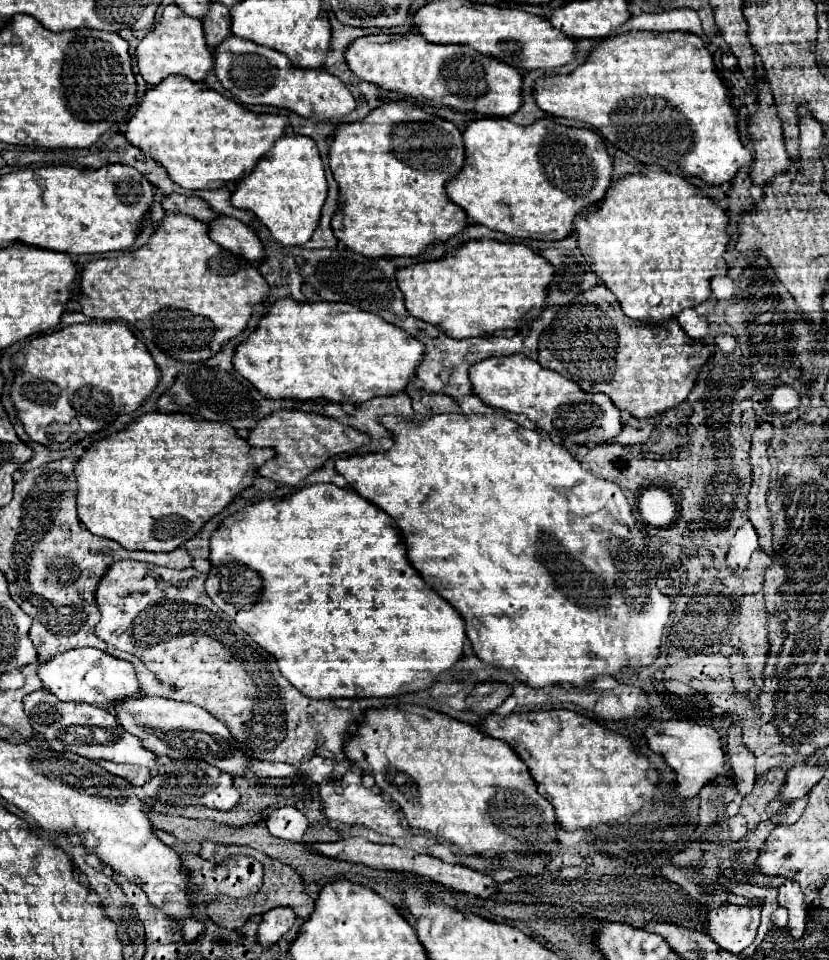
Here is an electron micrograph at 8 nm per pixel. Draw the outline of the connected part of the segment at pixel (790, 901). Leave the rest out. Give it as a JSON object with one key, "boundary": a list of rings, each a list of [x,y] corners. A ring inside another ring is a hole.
{"boundary":[[[786,881],[779,887],[779,896],[776,899],[780,907],[786,907],[789,912],[787,927],[794,939],[800,939],[804,935],[804,915],[808,907],[804,907],[804,895],[800,891],[800,885],[796,881]]]}

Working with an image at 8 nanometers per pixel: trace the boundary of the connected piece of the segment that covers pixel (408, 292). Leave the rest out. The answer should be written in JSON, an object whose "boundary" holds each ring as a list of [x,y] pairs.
{"boundary":[[[472,239],[466,241],[456,255],[446,255],[438,261],[426,261],[398,269],[396,281],[404,295],[408,313],[422,319],[452,339],[488,337],[498,329],[520,329],[520,323],[528,323],[544,311],[542,303],[548,295],[546,287],[552,279],[552,265],[538,253],[522,243],[500,243],[494,239]]]}

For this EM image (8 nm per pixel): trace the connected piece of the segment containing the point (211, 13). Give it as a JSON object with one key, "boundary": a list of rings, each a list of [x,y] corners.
{"boundary":[[[210,3],[208,13],[202,19],[202,27],[204,27],[204,37],[206,37],[208,49],[214,49],[220,41],[224,41],[224,37],[230,35],[228,7],[224,7],[220,3]]]}

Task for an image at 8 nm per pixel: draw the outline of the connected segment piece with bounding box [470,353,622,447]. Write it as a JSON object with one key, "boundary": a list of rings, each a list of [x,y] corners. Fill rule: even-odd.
{"boundary":[[[522,353],[488,357],[474,363],[470,367],[470,381],[474,395],[478,395],[486,405],[508,413],[522,413],[550,437],[592,447],[602,441],[612,441],[622,429],[620,411],[608,395],[584,393],[574,381],[540,367],[538,361]]]}

